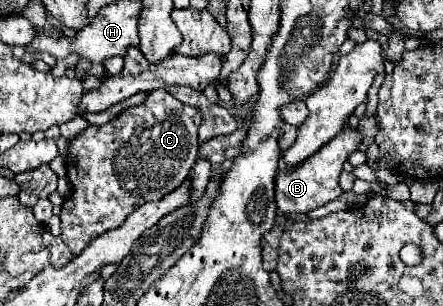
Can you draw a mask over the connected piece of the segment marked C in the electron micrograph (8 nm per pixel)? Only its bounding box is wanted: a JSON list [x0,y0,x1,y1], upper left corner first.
[61,88,201,256]

